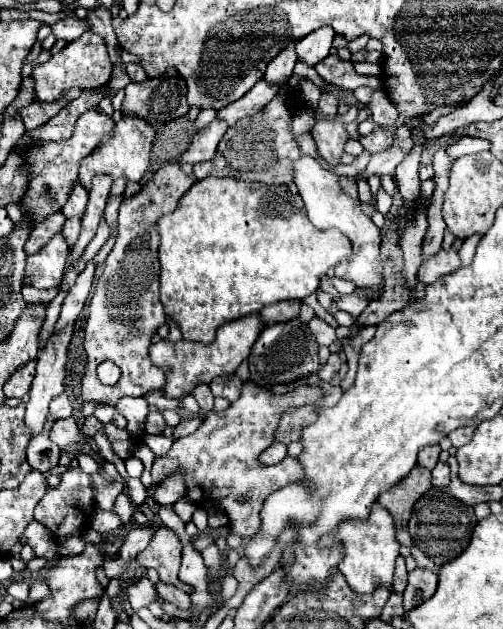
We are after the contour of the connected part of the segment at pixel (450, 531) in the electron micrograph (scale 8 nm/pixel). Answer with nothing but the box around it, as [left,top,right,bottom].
[407,487,477,567]

